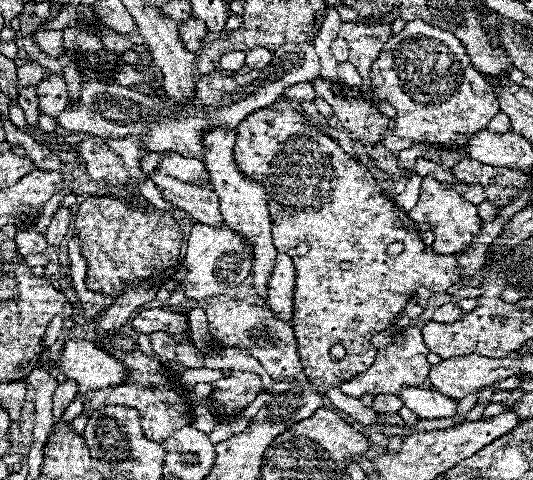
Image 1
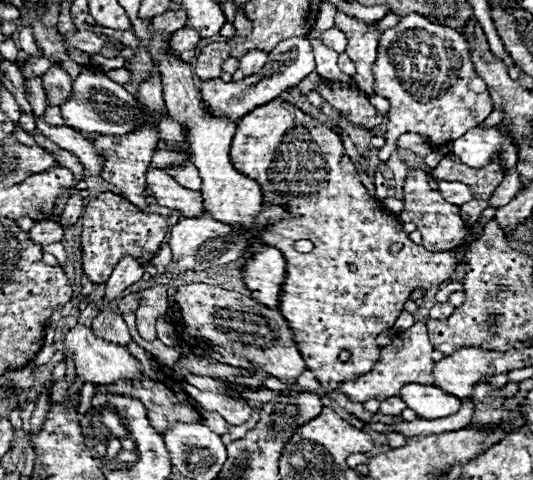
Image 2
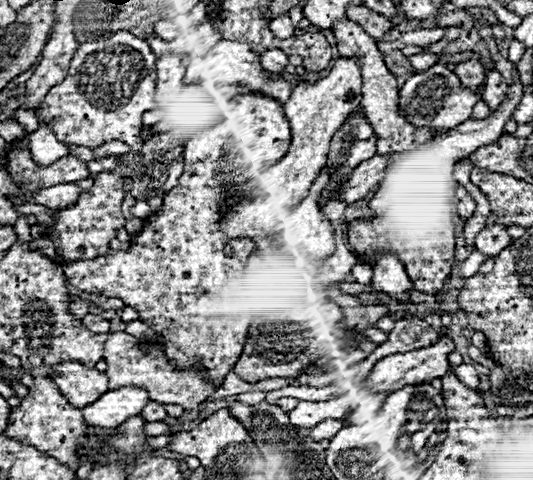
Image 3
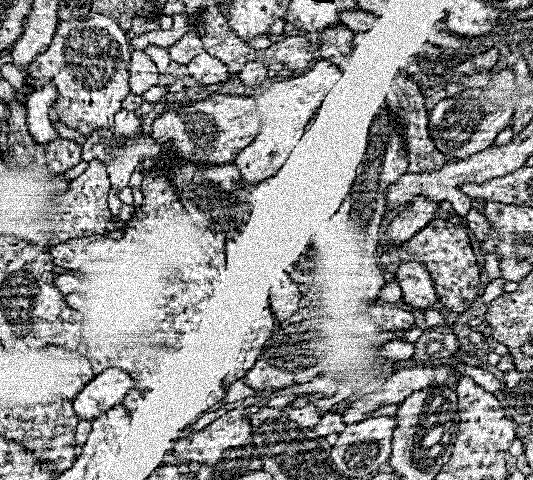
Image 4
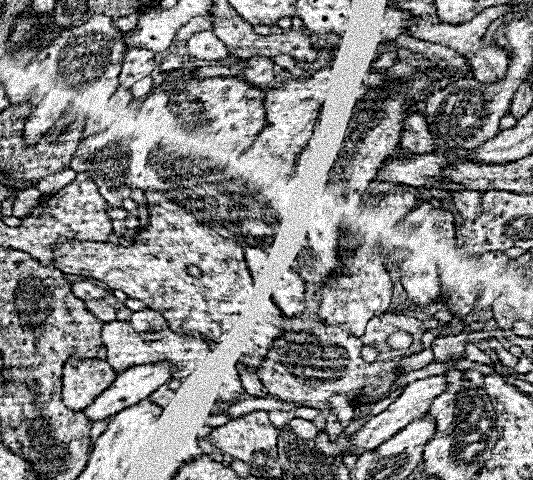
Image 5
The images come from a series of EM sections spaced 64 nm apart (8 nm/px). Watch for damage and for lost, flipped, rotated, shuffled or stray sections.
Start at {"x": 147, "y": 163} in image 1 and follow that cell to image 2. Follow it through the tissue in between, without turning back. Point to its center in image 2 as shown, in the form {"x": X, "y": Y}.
{"x": 162, "y": 158}

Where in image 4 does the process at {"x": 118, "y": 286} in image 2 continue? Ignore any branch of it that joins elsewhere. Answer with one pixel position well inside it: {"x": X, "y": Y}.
{"x": 414, "y": 278}

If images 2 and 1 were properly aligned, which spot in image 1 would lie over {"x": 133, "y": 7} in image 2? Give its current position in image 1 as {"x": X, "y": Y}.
{"x": 135, "y": 5}

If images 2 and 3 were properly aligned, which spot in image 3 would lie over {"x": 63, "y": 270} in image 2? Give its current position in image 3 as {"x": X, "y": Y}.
{"x": 470, "y": 279}

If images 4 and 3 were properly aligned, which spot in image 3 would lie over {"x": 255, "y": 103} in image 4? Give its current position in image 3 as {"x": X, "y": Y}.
{"x": 281, "y": 105}

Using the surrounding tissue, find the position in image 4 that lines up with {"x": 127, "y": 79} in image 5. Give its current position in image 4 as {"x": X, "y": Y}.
{"x": 133, "y": 87}

